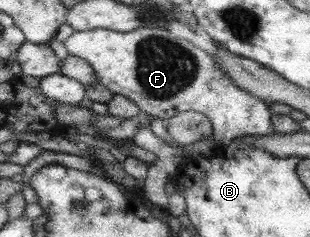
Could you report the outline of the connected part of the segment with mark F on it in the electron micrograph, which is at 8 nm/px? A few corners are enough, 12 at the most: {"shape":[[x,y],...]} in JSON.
{"shape":[[167,29],[75,31],[67,54],[142,114],[204,114],[216,148],[268,103]]}

